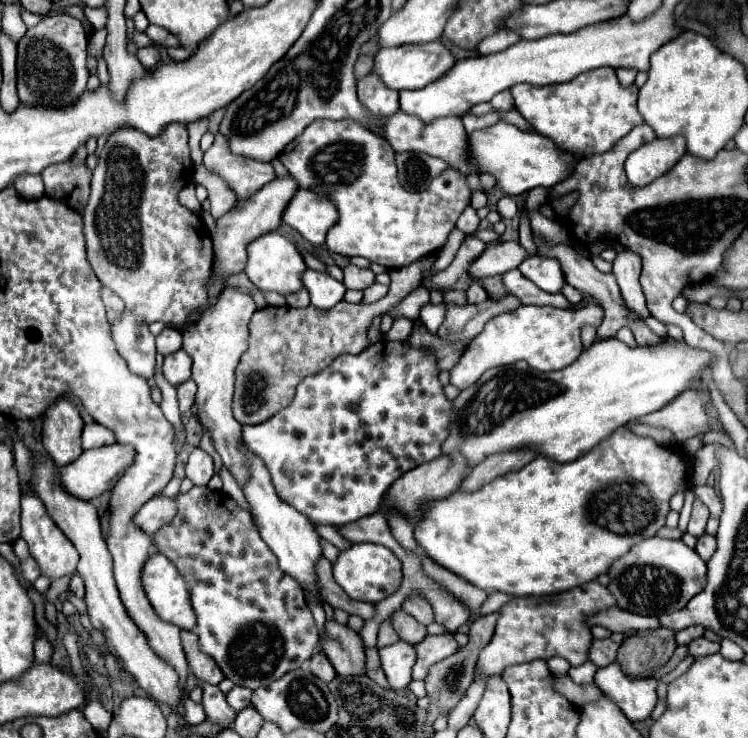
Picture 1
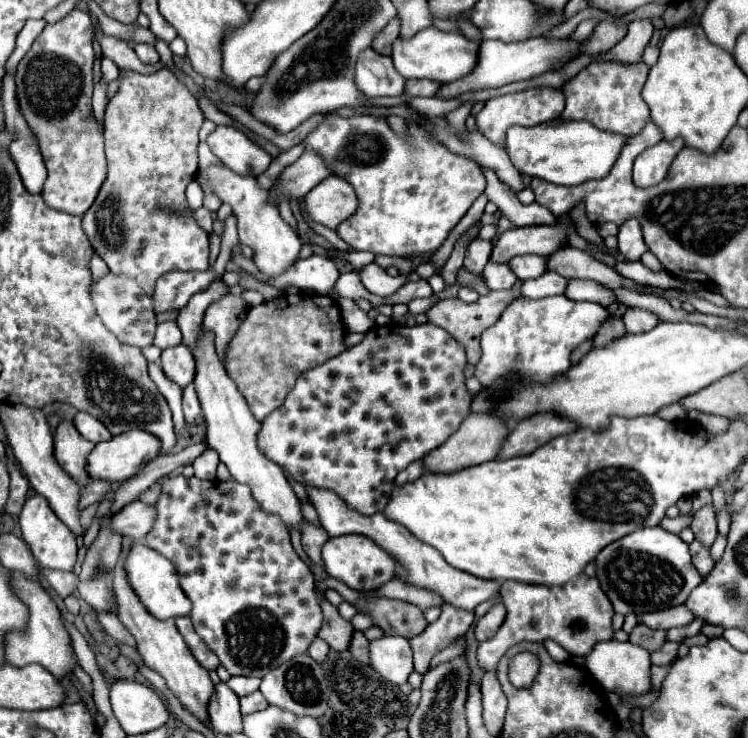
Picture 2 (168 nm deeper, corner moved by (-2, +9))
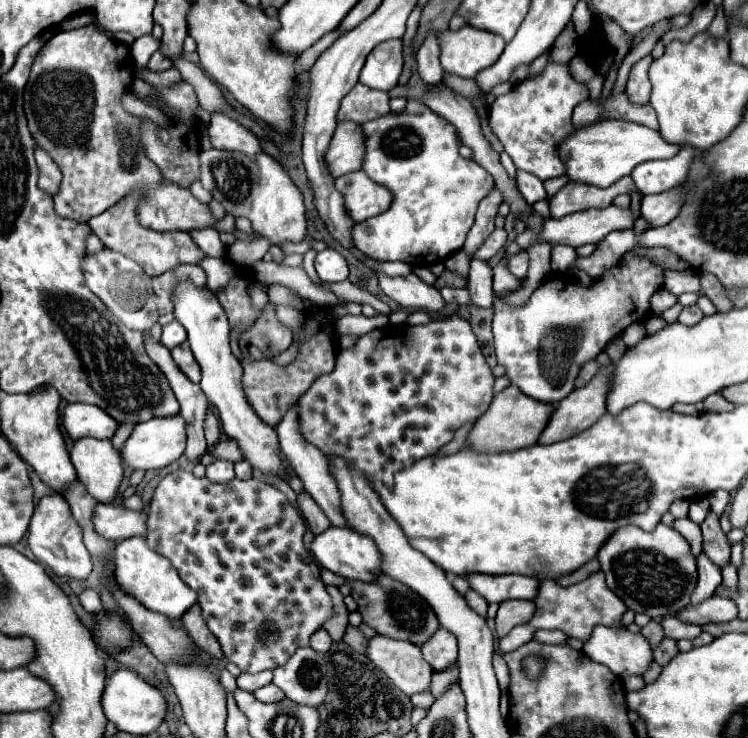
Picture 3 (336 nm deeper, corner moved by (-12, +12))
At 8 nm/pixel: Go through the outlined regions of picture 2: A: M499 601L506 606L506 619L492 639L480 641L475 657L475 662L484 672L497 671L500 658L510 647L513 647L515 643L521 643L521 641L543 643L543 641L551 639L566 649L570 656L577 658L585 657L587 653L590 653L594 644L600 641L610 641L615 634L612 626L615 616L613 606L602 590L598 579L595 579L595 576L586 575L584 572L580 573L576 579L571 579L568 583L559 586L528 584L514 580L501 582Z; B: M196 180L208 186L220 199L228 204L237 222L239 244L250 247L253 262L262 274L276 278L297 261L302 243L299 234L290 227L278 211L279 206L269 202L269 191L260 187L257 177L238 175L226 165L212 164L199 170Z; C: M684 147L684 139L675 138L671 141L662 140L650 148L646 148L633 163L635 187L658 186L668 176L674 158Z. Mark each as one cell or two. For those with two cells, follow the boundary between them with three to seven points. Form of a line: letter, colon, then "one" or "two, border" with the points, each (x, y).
A: one
B: one
C: one

